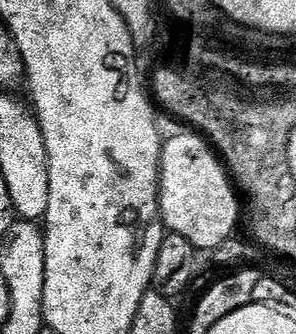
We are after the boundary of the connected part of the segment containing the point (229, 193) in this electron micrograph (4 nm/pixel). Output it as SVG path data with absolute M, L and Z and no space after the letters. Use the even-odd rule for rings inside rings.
M187 133L176 134L169 142L167 139L160 151L160 221L171 233L186 236L186 240L190 240L197 251L207 252L218 248L237 233L236 221L240 218L242 202L234 189L229 171L222 165L215 149L199 133Z

